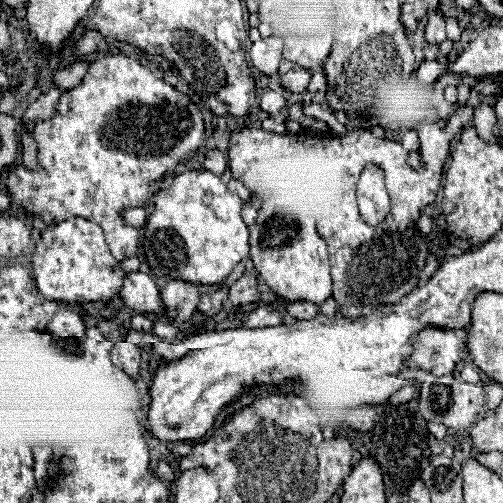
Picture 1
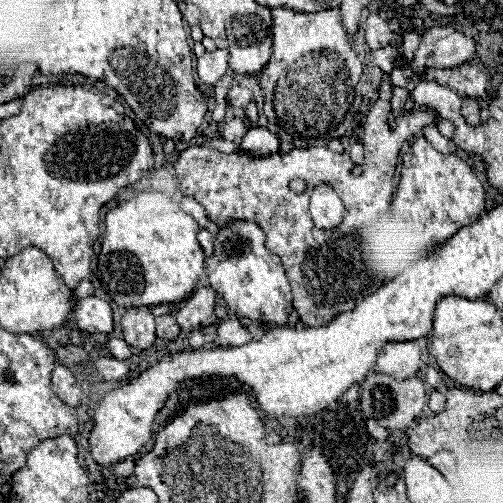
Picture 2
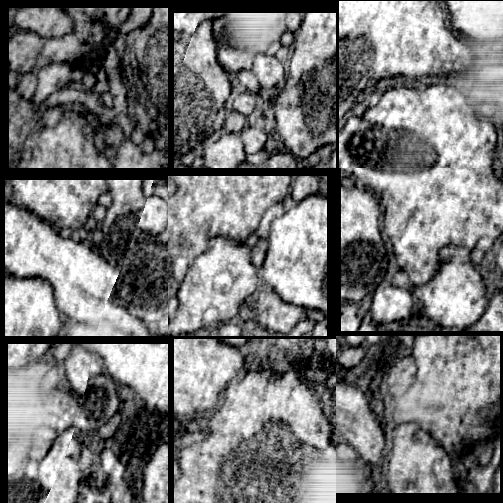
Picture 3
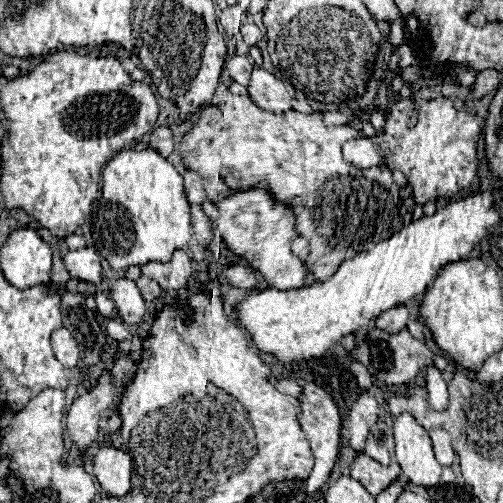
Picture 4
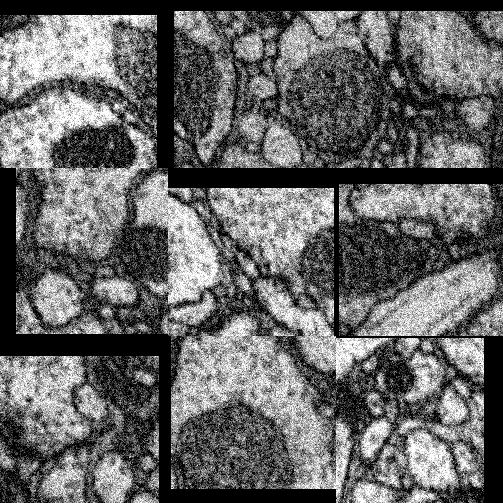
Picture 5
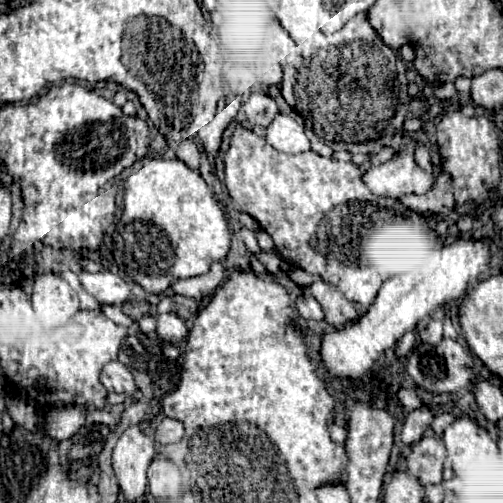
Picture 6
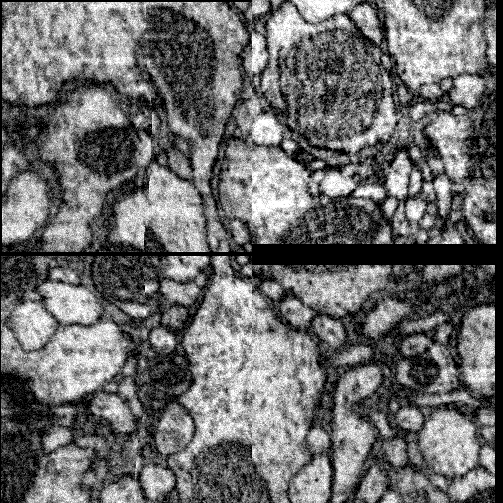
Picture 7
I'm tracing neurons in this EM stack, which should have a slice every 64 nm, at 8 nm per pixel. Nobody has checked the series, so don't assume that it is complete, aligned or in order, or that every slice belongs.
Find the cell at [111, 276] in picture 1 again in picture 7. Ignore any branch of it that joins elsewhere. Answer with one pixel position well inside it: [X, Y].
[31, 321]

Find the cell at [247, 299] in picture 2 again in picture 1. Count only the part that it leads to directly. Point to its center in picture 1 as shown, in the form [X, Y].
[290, 256]

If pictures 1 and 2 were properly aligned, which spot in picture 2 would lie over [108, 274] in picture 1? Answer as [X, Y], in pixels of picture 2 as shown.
[67, 299]

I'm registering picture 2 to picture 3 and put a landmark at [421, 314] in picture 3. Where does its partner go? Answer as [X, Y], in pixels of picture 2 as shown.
[59, 323]

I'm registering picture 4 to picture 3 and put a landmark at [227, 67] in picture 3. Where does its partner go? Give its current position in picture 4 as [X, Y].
[270, 0]

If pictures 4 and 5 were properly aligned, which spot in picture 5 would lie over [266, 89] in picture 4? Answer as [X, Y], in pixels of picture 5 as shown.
[280, 140]

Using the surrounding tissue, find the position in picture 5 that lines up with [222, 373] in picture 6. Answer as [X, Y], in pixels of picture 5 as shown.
[215, 366]

